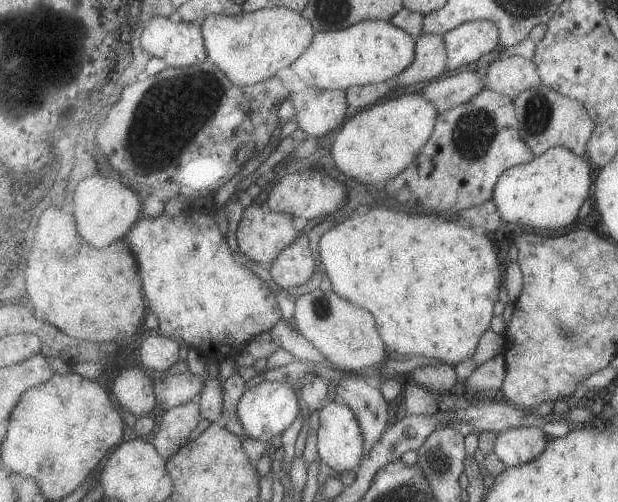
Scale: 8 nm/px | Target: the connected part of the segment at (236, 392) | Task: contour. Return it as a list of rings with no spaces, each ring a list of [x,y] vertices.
[[[236,367],[235,374],[224,382],[224,418],[226,420],[226,426],[242,438],[249,437],[239,414],[241,399],[248,391],[247,383],[248,380],[245,377],[243,378],[243,375],[241,376],[241,372],[236,371]]]

